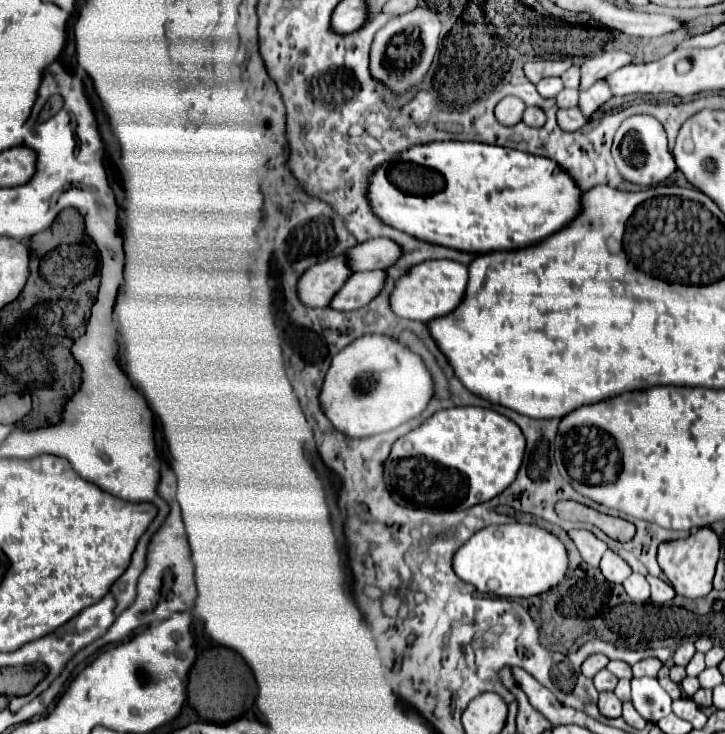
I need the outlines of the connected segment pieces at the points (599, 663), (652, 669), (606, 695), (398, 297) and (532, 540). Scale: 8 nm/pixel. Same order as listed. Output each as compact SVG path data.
M593 654L593 656L589 656L589 658L583 662L581 670L583 670L583 674L585 674L587 678L593 678L593 676L595 676L599 670L603 670L607 664L609 664L609 658L607 658L605 654Z
M645 658L645 660L641 660L641 662L637 662L633 666L633 676L635 678L641 678L641 676L657 676L657 672L659 672L661 666L663 666L661 660L657 660L657 658Z
M601 692L599 694L599 712L607 718L619 718L621 716L621 700L613 692Z
M427 260L423 264L417 264L395 284L395 290L391 294L391 308L397 316L409 320L429 322L433 318L445 316L461 304L467 290L467 276L467 266L457 264L453 260Z
M533 524L487 526L473 534L455 554L453 568L461 580L473 584L483 594L505 598L531 598L549 592L567 570L567 550L551 532Z

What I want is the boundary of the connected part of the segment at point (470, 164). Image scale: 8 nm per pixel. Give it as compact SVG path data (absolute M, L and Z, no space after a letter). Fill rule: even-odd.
M431 142L405 150L401 158L405 162L397 162L389 170L389 180L395 186L385 182L381 170L371 176L369 200L373 212L385 224L431 244L473 254L519 250L567 226L581 208L583 192L577 182L557 162L543 156L481 142ZM429 172L439 172L445 178L443 190L441 182L429 180Z

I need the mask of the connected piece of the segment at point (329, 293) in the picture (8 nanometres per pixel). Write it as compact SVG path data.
M343 254L313 264L299 278L299 284L297 284L299 300L311 308L329 306L331 298L337 294L337 290L341 290L343 282L347 282L351 274L353 270L349 270L347 256Z

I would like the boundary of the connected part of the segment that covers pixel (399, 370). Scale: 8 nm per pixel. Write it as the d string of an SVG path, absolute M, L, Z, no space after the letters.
M365 334L345 346L331 362L321 388L321 408L331 424L351 436L365 438L395 430L417 418L435 394L435 384L423 358L397 338Z

